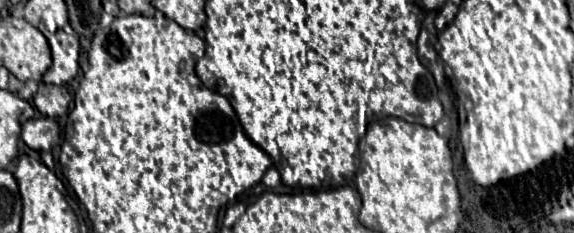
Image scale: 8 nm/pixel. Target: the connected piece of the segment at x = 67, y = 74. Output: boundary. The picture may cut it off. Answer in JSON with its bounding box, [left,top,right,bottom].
[43,30,79,84]

